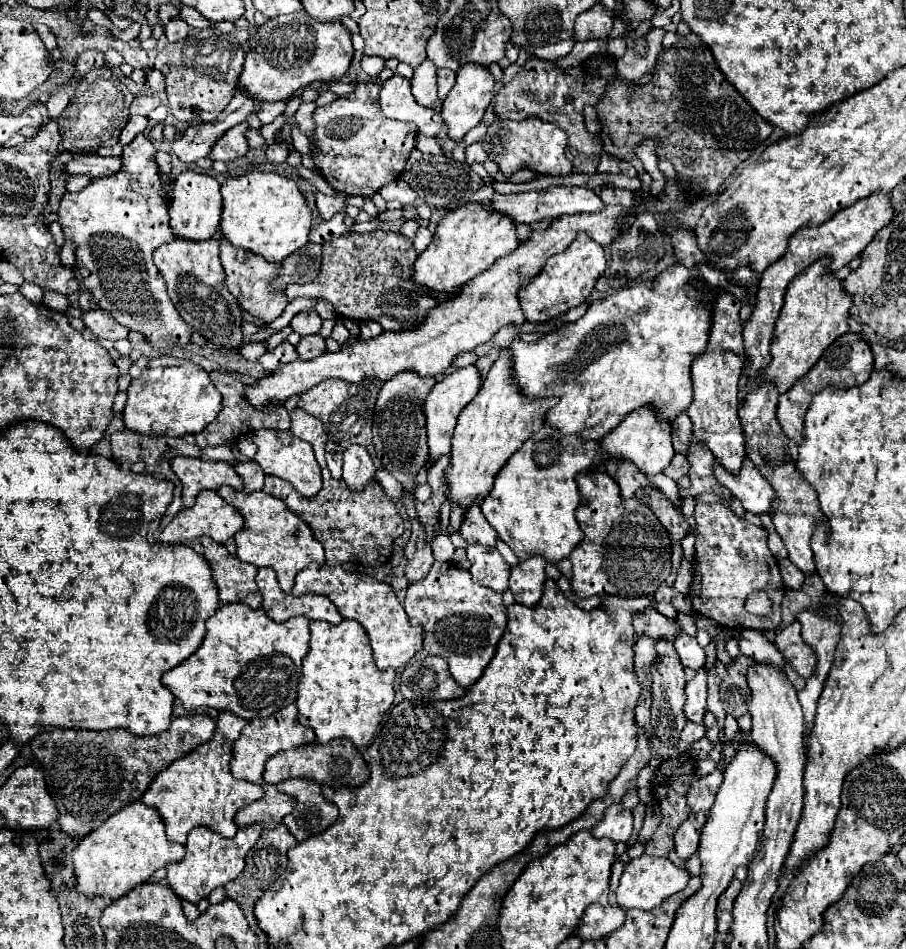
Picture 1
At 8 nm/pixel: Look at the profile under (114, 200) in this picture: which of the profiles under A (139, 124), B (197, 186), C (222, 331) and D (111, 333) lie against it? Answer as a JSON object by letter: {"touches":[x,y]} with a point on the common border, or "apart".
{"A":{"touches":[133,137]},"B":{"touches":[169,218]},"C":{"touches":[166,286]},"D":{"touches":[114,318]}}

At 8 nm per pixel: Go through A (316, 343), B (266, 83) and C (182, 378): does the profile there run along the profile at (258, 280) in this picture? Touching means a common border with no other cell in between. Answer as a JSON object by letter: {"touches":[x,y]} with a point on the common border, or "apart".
{"A":"apart","B":"apart","C":"apart"}

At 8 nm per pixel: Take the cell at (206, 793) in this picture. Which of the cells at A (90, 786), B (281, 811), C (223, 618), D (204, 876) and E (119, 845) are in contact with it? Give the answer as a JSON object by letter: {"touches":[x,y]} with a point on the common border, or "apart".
{"A":{"touches":[177,759]},"B":{"touches":[247,805]},"C":{"touches":[235,714]},"D":{"touches":[210,829]},"E":{"touches":[163,820]}}

